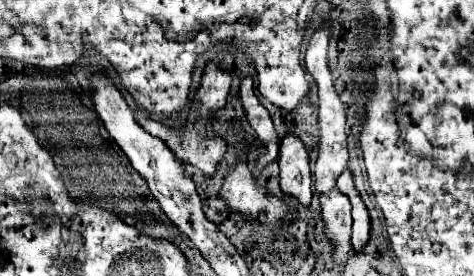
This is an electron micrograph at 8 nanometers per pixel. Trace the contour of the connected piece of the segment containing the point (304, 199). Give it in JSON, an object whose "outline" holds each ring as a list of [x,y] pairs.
{"outline":[[[288,133],[280,141],[280,189],[286,195],[296,197],[300,203],[308,205],[312,199],[312,179],[308,167],[308,149],[300,137]]]}

